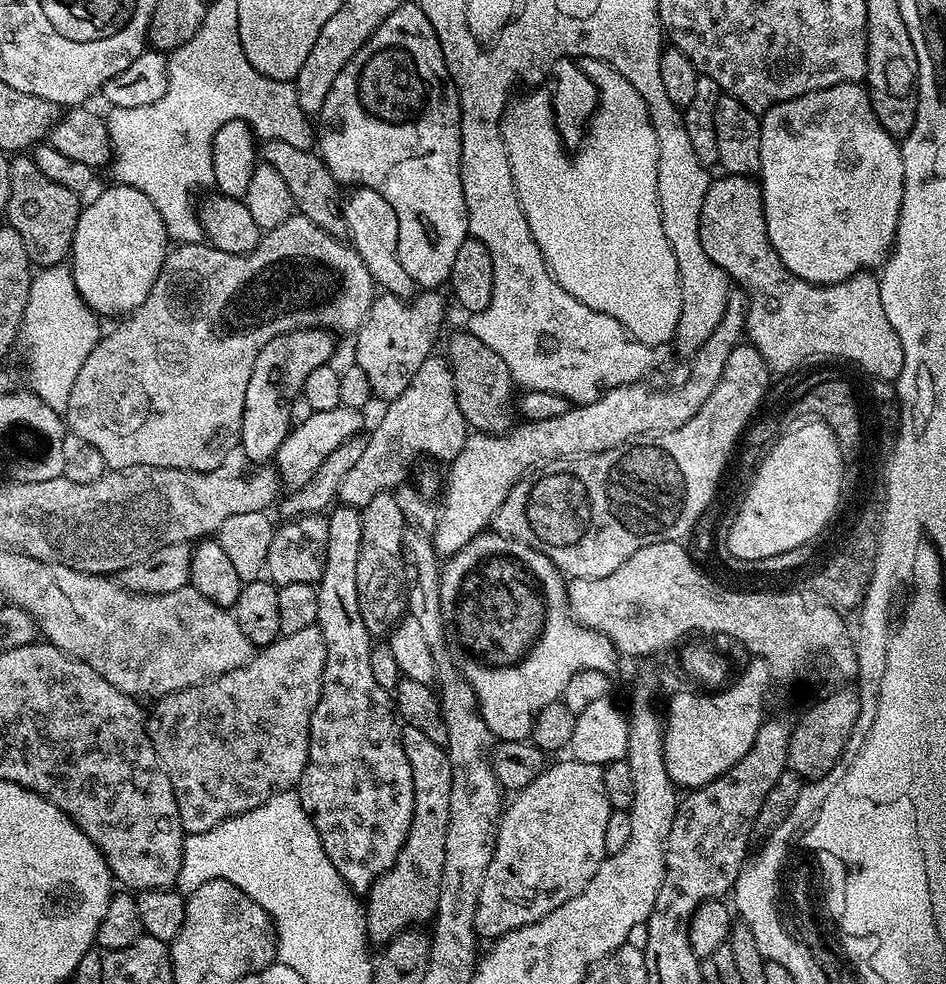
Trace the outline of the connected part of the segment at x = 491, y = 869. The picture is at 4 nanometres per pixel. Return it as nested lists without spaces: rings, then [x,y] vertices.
[[[573,758],[565,759],[558,761],[553,768],[551,765],[517,791],[511,797],[512,805],[503,809],[494,837],[492,861],[486,870],[486,878],[482,878],[482,890],[478,894],[477,937],[505,936],[510,930],[538,922],[538,918],[546,918],[550,910],[558,910],[562,902],[570,902],[570,898],[582,894],[582,890],[586,890],[586,882],[598,874],[598,866],[606,855],[606,822],[614,810],[610,798],[606,798],[604,769]]]

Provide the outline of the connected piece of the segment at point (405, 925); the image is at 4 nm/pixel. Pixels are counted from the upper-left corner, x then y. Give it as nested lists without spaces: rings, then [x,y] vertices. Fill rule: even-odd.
[[[401,727],[400,737],[410,762],[414,778],[414,818],[410,830],[394,866],[378,877],[368,889],[366,899],[367,939],[376,946],[383,946],[393,940],[397,934],[413,926],[424,926],[435,917],[438,906],[438,890],[442,882],[442,866],[446,862],[446,830],[450,822],[450,762],[448,753],[443,747],[435,745],[426,738],[422,731]]]

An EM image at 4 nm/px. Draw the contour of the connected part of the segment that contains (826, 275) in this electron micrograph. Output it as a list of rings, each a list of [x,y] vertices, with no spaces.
[[[863,83],[839,84],[826,90],[818,90],[810,94],[802,94],[798,98],[790,98],[786,102],[778,102],[770,106],[760,116],[760,171],[758,173],[760,192],[764,196],[764,217],[766,230],[778,258],[798,278],[811,284],[841,284],[858,272],[876,270],[888,259],[896,238],[896,227],[902,210],[902,194],[904,193],[904,171],[902,170],[902,154],[897,137],[884,129],[878,122],[878,114],[874,114],[872,99],[868,97],[868,89]]]

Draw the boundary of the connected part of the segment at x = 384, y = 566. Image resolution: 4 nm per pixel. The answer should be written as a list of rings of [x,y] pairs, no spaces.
[[[392,492],[370,498],[368,505],[359,509],[359,514],[362,518],[362,547],[358,550],[358,606],[362,610],[362,622],[366,622],[373,637],[380,638],[391,633],[406,612],[406,521]]]

